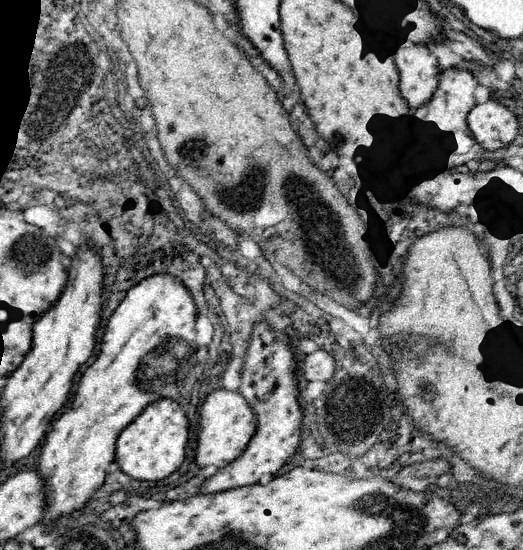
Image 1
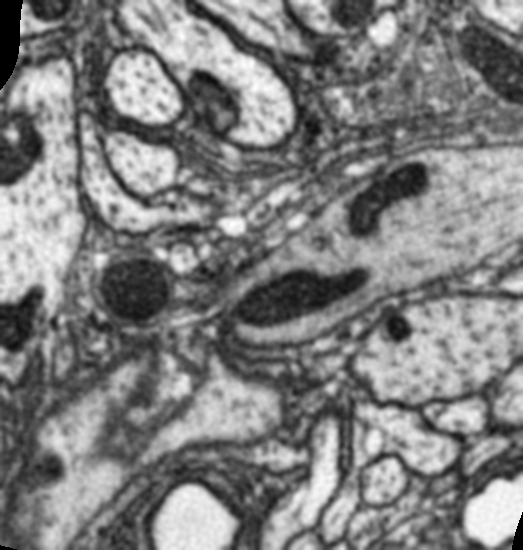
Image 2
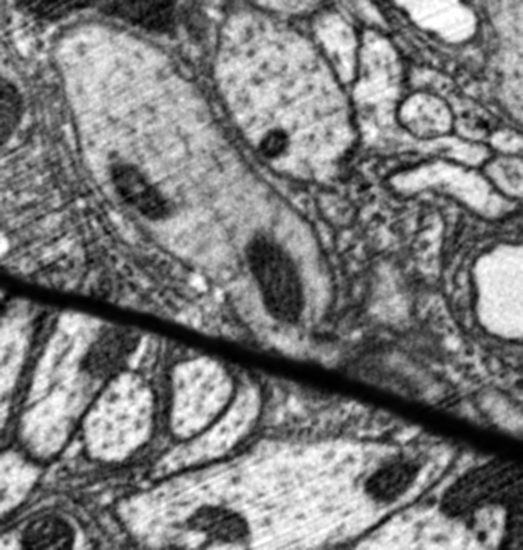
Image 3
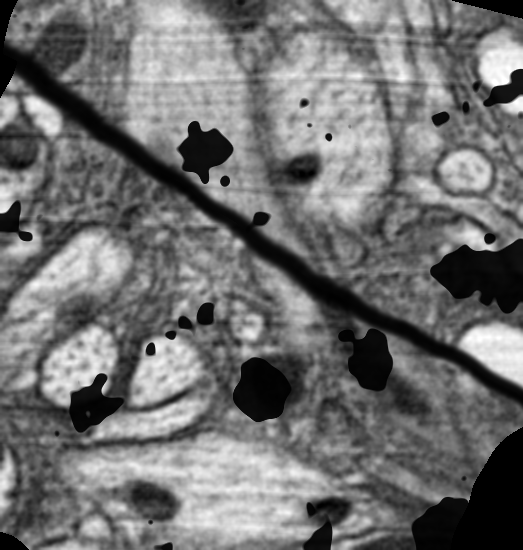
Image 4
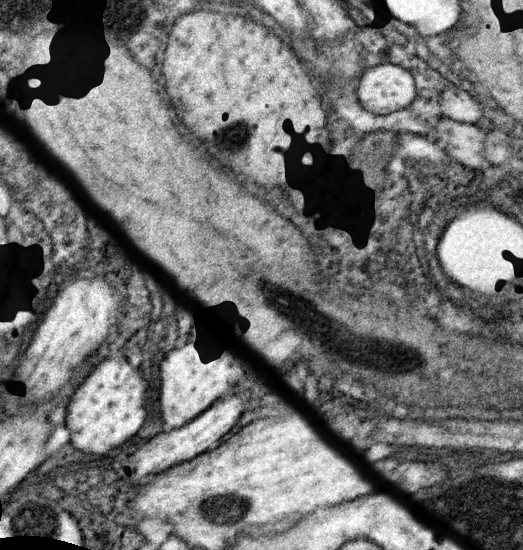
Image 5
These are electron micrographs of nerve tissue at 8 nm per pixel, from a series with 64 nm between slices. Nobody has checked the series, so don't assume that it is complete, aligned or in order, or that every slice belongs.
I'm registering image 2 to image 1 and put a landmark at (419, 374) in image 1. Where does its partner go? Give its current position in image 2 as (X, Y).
(153, 359)

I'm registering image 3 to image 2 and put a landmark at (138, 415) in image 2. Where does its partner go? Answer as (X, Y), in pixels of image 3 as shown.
(418, 388)

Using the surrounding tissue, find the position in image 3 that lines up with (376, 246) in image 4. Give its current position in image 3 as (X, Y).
(364, 202)

